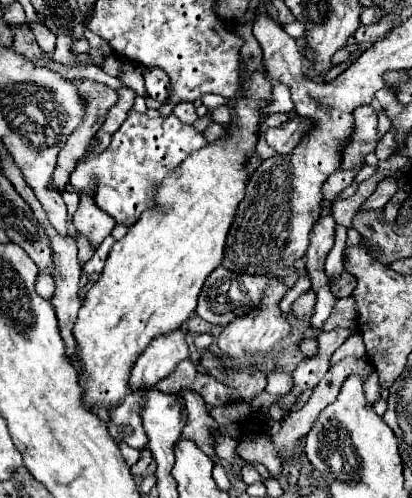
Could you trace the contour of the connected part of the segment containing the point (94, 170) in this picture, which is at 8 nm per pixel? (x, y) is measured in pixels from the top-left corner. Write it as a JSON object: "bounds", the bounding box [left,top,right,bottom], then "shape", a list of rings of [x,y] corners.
{"bounds":[72,110,206,226],"shape":[[[130,110],[128,118],[120,130],[112,136],[110,146],[100,152],[100,156],[90,156],[86,162],[78,164],[72,172],[74,190],[82,190],[88,182],[96,182],[96,204],[100,210],[108,212],[118,224],[132,226],[140,214],[152,206],[156,186],[162,184],[164,176],[176,170],[186,156],[194,150],[206,146],[206,140],[192,126],[182,124],[174,114],[168,118],[148,118]]]}

